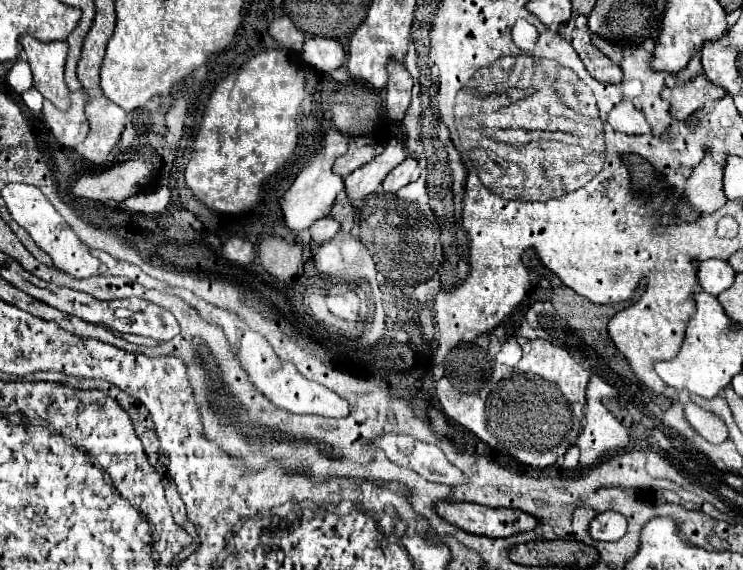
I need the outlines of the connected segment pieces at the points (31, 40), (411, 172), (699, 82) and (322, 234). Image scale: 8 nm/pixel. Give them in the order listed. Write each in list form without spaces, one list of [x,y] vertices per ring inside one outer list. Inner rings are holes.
[[[21,37],[23,51],[27,55],[27,63],[33,71],[33,85],[41,91],[45,99],[49,99],[57,109],[69,109],[69,87],[65,85],[65,57],[69,51],[67,41],[51,41],[43,43],[35,37]]]
[[[407,157],[407,159],[405,159],[401,165],[397,165],[397,167],[387,175],[387,179],[383,181],[385,193],[397,193],[397,191],[399,191],[401,187],[405,187],[407,183],[419,179],[419,173],[421,173],[421,169],[419,169],[417,159]]]
[[[699,75],[683,85],[677,85],[673,89],[665,87],[661,91],[661,97],[671,101],[673,109],[673,117],[677,119],[687,119],[691,113],[695,113],[697,109],[701,109],[707,101],[717,101],[721,97],[725,97],[727,91],[709,83],[705,75]]]
[[[323,217],[321,221],[315,221],[315,223],[311,225],[309,233],[311,233],[311,239],[313,239],[315,243],[323,243],[323,241],[331,239],[331,237],[339,231],[339,227],[341,227],[341,225],[337,225],[337,221],[335,221],[333,217]]]

